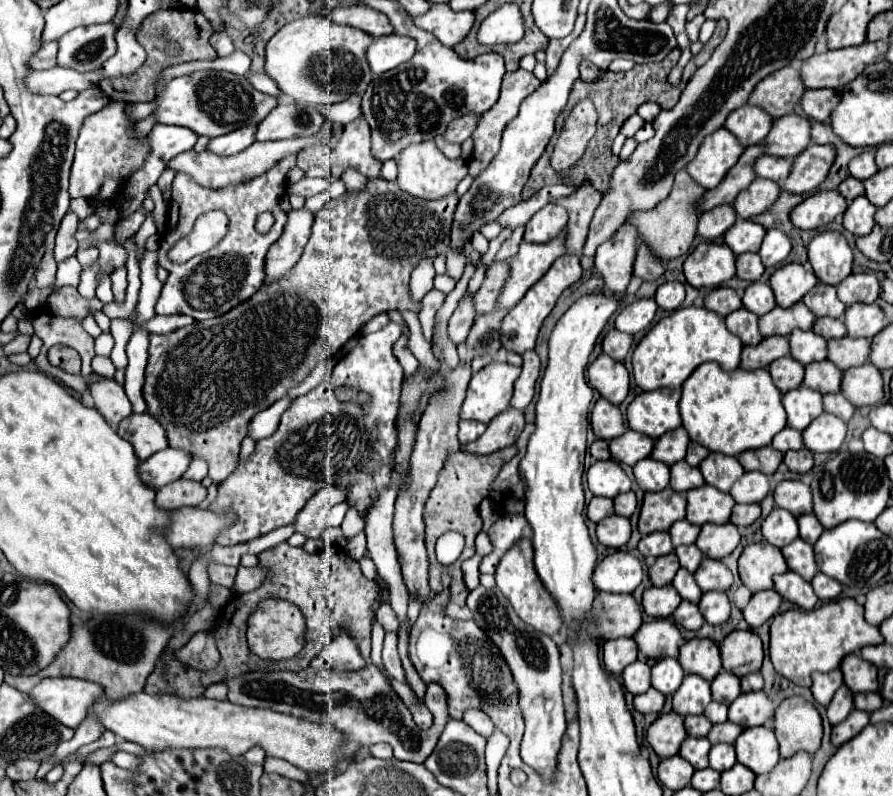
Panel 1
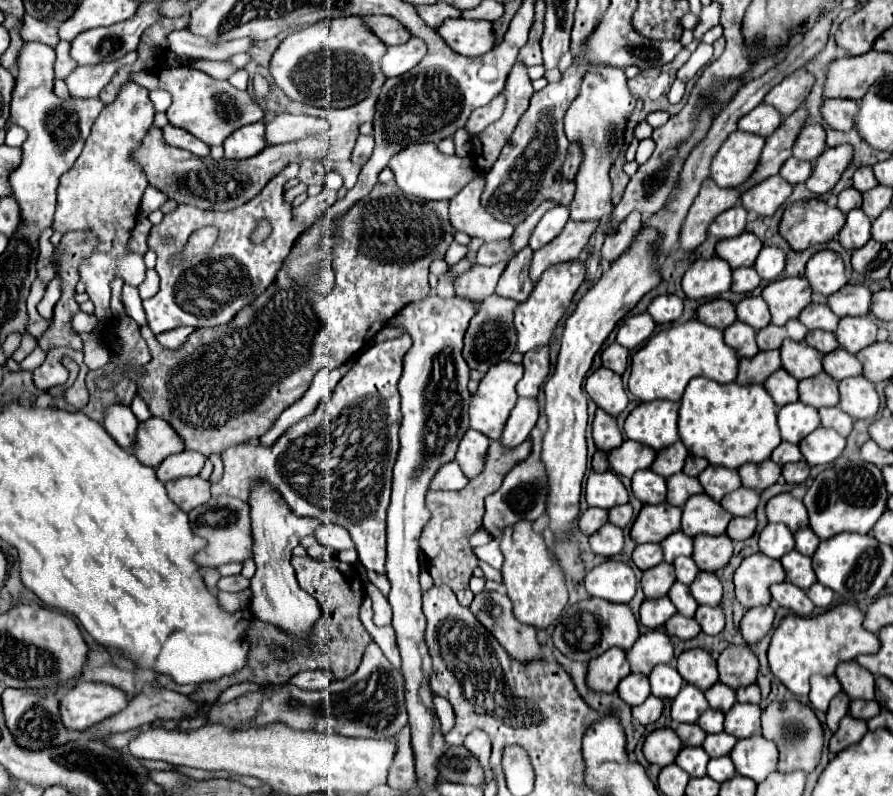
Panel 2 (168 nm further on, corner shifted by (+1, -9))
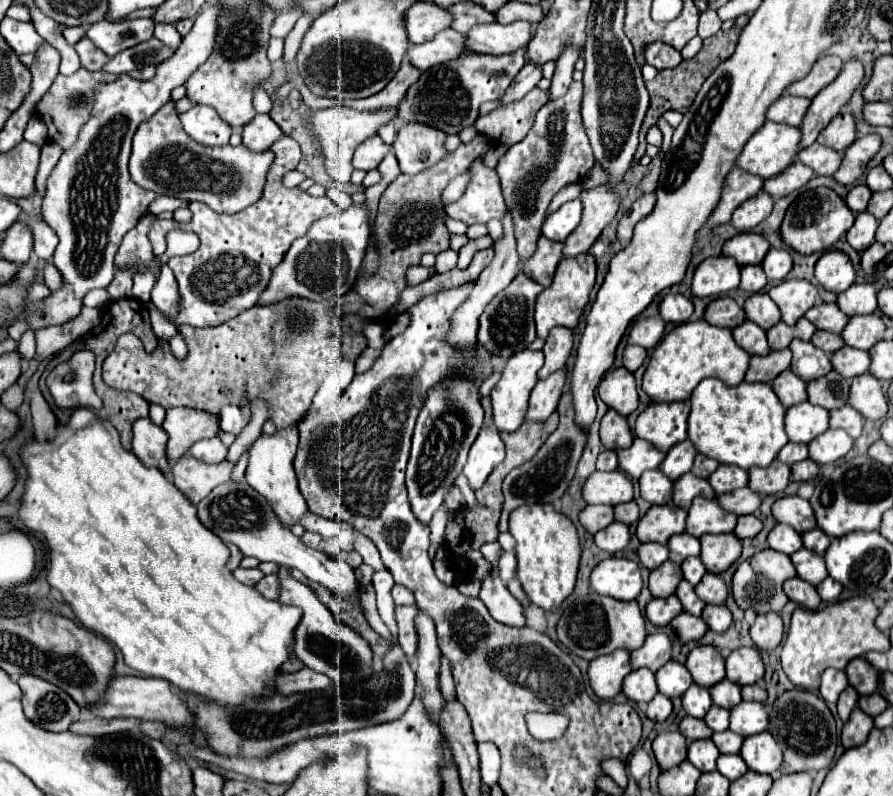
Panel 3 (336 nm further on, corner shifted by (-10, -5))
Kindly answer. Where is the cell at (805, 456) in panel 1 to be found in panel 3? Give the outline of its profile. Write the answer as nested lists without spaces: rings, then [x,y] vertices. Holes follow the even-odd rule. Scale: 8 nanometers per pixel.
[[[802,460],[798,464],[792,464],[792,476],[796,482],[806,482],[818,476],[818,464],[814,460]]]

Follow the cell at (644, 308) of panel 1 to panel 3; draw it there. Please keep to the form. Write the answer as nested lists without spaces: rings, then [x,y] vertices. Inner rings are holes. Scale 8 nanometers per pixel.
[[[660,316],[638,318],[630,326],[628,344],[638,344],[642,348],[654,348],[664,334],[664,320]]]

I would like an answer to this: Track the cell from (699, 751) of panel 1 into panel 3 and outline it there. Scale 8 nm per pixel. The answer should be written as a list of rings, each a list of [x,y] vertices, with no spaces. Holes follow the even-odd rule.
[[[694,740],[688,746],[688,760],[700,772],[714,772],[718,756],[720,756],[720,752],[718,752],[718,748],[714,748],[712,740]]]

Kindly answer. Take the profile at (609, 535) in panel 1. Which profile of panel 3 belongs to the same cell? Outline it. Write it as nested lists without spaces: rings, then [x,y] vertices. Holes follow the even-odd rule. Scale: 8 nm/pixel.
[[[612,522],[604,530],[596,532],[594,540],[596,540],[598,548],[602,548],[602,550],[606,550],[610,554],[616,554],[616,552],[620,552],[620,550],[624,550],[628,546],[628,542],[630,542],[630,530],[622,522]]]

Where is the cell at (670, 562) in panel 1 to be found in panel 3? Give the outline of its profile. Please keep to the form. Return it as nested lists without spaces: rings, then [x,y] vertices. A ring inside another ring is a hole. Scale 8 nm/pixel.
[[[666,560],[662,566],[650,572],[648,588],[654,598],[666,598],[676,592],[676,586],[682,580],[682,568],[680,564],[674,564],[672,560]]]

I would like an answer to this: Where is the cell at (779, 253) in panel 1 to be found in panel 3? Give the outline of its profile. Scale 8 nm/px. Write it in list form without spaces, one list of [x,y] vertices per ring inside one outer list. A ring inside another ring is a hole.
[[[770,248],[762,262],[762,268],[770,280],[784,280],[792,270],[792,256],[784,248]]]

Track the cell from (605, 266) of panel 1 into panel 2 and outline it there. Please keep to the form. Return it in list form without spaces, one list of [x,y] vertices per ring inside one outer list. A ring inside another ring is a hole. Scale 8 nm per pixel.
[[[631,212],[625,220],[621,220],[615,232],[605,236],[605,244],[601,248],[603,260],[613,262],[617,256],[621,256],[627,250],[627,246],[633,242],[635,234],[641,230],[641,226],[643,226],[643,220],[639,212]]]

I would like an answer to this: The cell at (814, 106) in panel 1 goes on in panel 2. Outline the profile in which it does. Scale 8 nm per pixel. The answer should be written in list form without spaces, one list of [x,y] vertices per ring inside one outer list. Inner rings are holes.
[[[825,100],[823,118],[835,130],[853,130],[855,114],[859,112],[859,102],[855,100]]]

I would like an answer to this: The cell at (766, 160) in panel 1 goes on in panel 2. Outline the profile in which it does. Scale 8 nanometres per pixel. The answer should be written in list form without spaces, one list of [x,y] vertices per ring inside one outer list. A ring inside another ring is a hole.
[[[789,158],[779,170],[779,176],[783,176],[791,184],[799,184],[799,182],[805,182],[811,176],[811,172],[813,172],[813,162]]]

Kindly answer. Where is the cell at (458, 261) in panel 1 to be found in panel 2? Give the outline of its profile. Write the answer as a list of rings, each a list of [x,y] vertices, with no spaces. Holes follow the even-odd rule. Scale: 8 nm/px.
[[[453,242],[453,244],[449,246],[447,254],[445,254],[445,262],[447,262],[449,266],[453,266],[453,264],[457,264],[461,258],[465,258],[465,256],[467,256],[467,252],[469,252],[469,250],[467,250],[467,246]]]

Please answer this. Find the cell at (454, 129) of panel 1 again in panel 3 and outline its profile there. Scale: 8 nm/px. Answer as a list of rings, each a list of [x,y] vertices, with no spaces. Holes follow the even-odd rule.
[[[526,64],[518,76],[514,78],[514,82],[510,84],[510,88],[504,92],[504,96],[500,98],[500,106],[512,104],[514,100],[522,100],[522,96],[526,96],[542,78],[540,68],[536,68],[534,64]]]

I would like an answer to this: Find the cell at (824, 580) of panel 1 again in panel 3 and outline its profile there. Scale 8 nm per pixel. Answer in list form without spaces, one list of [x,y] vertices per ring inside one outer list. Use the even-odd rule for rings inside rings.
[[[830,576],[822,584],[818,584],[816,588],[818,588],[818,594],[822,596],[824,602],[836,602],[842,592],[842,586],[836,580],[830,580]]]

